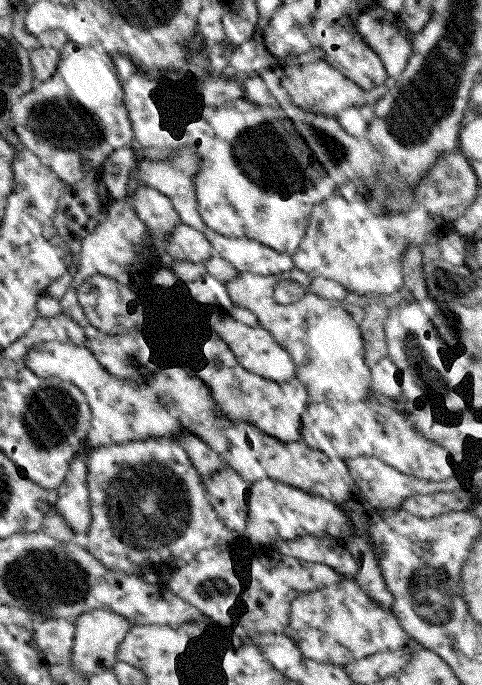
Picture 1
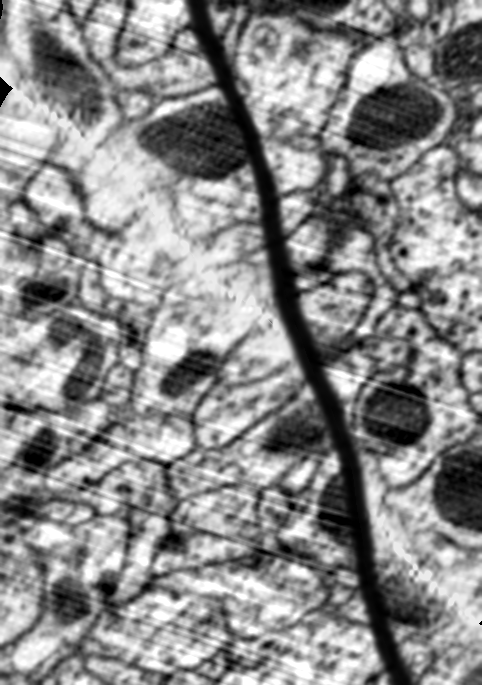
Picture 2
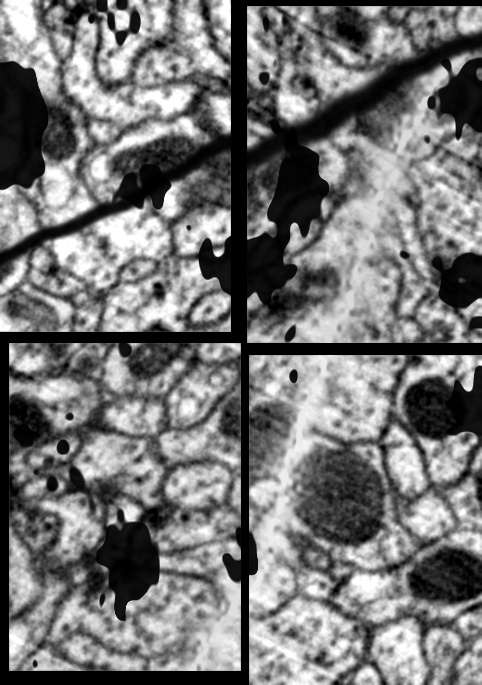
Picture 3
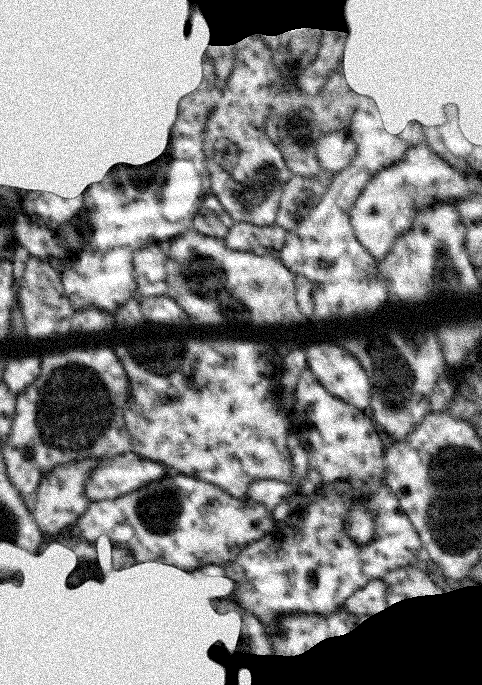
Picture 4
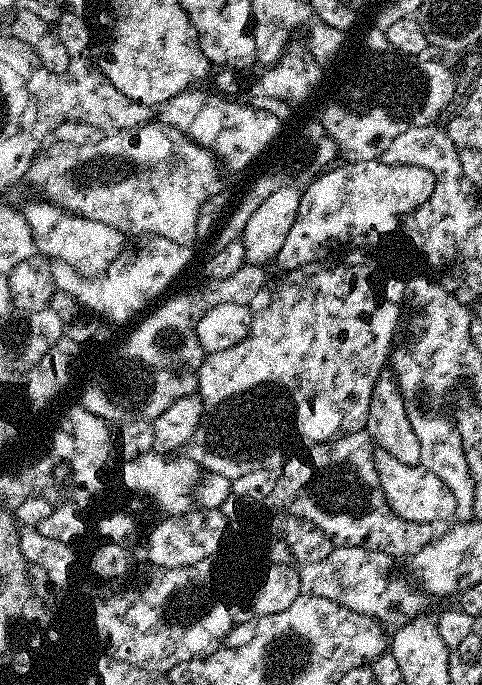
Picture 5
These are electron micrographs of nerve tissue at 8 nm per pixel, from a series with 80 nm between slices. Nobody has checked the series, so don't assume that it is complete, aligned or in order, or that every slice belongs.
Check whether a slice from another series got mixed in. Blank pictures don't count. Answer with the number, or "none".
none

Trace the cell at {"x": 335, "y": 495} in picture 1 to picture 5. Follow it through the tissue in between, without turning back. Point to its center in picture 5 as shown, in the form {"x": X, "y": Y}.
{"x": 308, "y": 373}

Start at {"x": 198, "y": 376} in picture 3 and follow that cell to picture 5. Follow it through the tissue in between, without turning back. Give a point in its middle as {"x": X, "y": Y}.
{"x": 174, "y": 429}

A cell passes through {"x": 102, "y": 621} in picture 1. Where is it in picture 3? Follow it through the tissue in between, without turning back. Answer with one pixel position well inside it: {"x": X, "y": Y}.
{"x": 395, "y": 652}

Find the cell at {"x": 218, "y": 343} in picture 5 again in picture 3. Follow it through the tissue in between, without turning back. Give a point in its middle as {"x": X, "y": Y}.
{"x": 212, "y": 307}

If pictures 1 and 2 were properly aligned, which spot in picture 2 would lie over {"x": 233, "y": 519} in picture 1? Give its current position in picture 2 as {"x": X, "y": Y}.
{"x": 274, "y": 524}

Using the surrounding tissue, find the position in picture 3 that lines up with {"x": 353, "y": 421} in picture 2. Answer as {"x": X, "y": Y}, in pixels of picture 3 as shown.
{"x": 396, "y": 412}

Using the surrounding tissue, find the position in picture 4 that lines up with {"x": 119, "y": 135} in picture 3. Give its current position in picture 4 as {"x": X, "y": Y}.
{"x": 470, "y": 275}

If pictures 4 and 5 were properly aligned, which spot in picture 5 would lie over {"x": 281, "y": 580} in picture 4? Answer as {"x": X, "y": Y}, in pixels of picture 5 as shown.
{"x": 475, "y": 263}

